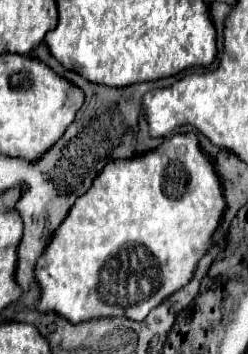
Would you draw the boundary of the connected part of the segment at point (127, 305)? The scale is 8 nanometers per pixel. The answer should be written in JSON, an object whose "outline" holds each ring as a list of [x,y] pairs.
{"outline":[[[193,133],[173,135],[171,139],[167,139],[163,145],[159,145],[157,149],[153,149],[149,153],[105,165],[105,171],[101,171],[101,175],[95,177],[93,187],[85,195],[81,195],[81,199],[77,199],[77,203],[73,205],[73,211],[69,211],[69,215],[65,217],[65,223],[61,223],[61,227],[57,227],[57,231],[53,233],[53,239],[49,241],[49,247],[45,249],[45,255],[37,263],[37,281],[41,283],[41,301],[37,305],[39,311],[55,311],[73,323],[99,319],[99,317],[129,317],[135,321],[143,321],[151,309],[155,309],[161,301],[165,301],[169,295],[183,289],[191,281],[197,263],[215,245],[213,235],[221,225],[225,207],[227,207],[227,203],[225,203],[219,173],[213,167],[211,159],[203,153],[203,149]]]}

